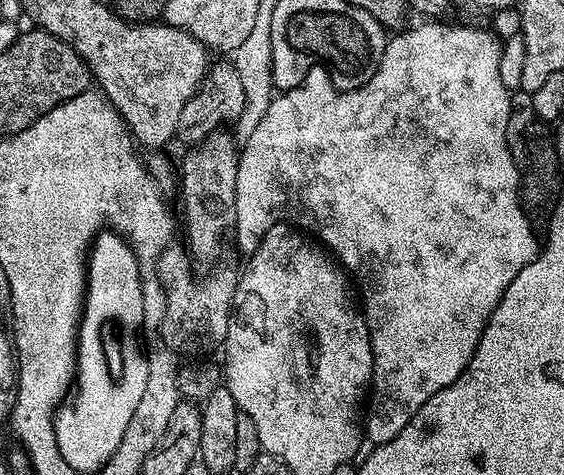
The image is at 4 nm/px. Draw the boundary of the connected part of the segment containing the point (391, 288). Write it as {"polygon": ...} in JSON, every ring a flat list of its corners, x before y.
{"polygon":[[419,22,416,28,411,28,408,32,400,31,400,36,392,35,385,46,385,54,381,58,381,62,377,66,377,70,373,74,373,78,369,78,369,82,365,82,365,86,354,88,351,92,340,92,333,90,331,78,327,74,326,68,316,66,310,68,305,74,305,78,296,88,289,88,278,93,279,97,268,106,263,112,263,117,255,124,255,129,247,136,247,141,242,141,239,148,239,165,237,166,237,202,235,203,235,218,233,221,233,236,235,232,235,240,239,243,239,248,244,254,250,254,257,250,257,246,261,242,261,238,275,224,289,224,296,229,302,230,304,233,310,234,328,253,333,254,334,259,353,277,354,283,357,285,357,292,363,295,363,304,361,300,361,311,364,320,367,322,367,329,371,335,371,345,373,346,373,370,371,371,371,382,369,385,369,403,365,408,365,436,375,443,376,446,385,442,393,442,393,438,397,438,397,434,401,434,401,430,413,418,413,414,417,414,417,410,421,410,421,406,425,406,425,402,429,402,429,398,433,398,433,394,437,394,441,390,445,390,445,386,449,386,453,382,457,382,457,378,465,370,465,366,469,366,469,362,473,358,473,354,477,350,477,342,481,338,481,334,485,330,485,326,489,322,489,318,493,314,493,310,501,302,501,298,505,294,505,290,509,290,509,282,513,282,513,278,517,278,517,274,521,274,521,270,525,270,525,266,529,266,529,262,533,262,539,254,541,247,540,241,535,241,533,225,527,218,527,213,523,211,523,205,519,199,519,171,515,165,515,157,509,150,507,145,507,123,509,122,509,110,511,109,511,92,505,86,505,82,501,82,501,78,497,74,497,62,499,61,500,41,497,39,494,31,481,32,477,28,461,28,457,24,443,24,445,22]]}

